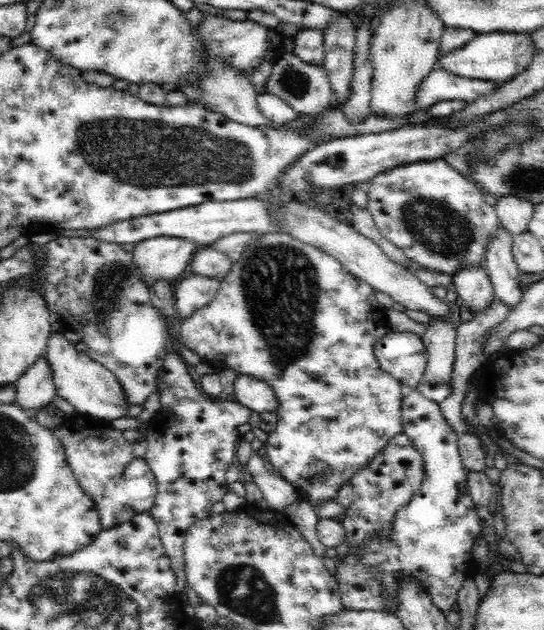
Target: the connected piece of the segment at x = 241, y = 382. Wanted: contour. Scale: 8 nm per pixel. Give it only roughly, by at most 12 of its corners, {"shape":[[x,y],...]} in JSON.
{"shape":[[238,375],[235,400],[252,412],[277,414],[272,386]]}

